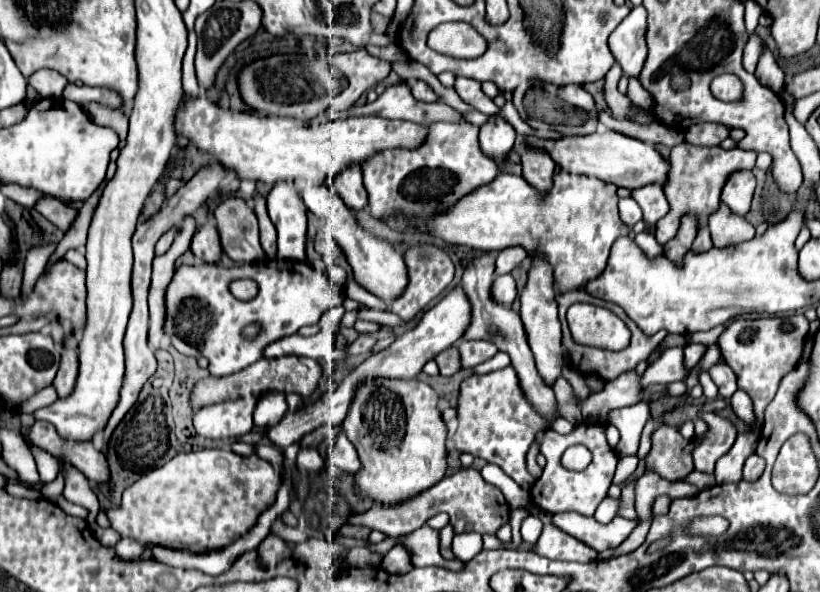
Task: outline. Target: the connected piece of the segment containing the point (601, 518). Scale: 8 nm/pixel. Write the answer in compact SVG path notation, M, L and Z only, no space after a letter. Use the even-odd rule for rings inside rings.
M607 497L607 499L599 505L599 509L595 511L595 519L597 519L599 523L609 523L609 521L617 515L617 507L619 507L619 499Z

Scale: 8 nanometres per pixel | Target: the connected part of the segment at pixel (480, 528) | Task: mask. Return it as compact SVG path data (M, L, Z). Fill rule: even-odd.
M473 467L459 469L453 475L445 475L435 487L429 487L423 491L423 495L415 495L415 499L409 499L407 503L397 503L395 507L387 507L385 503L375 503L369 511L361 515L353 515L351 523L353 525L367 525L371 529L377 529L389 537L399 537L399 535L409 535L411 531L419 529L425 525L427 519L431 519L437 513L447 513L449 523L453 525L455 533L495 533L503 523L509 521L509 505L503 497L503 493L487 483L481 473Z

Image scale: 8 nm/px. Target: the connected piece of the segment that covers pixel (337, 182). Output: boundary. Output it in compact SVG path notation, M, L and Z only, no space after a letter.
M351 167L343 171L337 179L331 179L329 185L341 195L345 205L353 211L363 211L367 207L367 189L363 187L361 167Z

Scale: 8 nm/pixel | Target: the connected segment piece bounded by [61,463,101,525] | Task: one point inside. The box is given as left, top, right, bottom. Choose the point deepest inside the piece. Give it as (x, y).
(77, 487)

